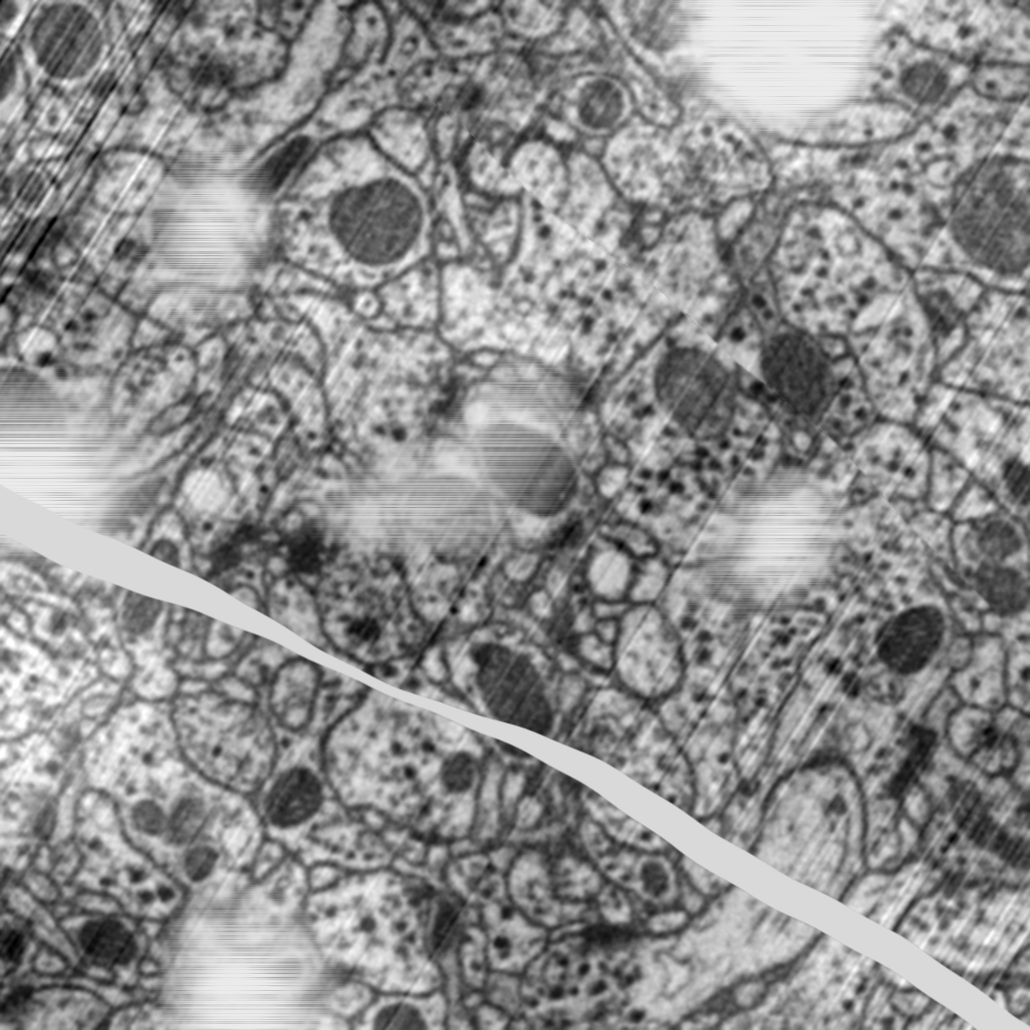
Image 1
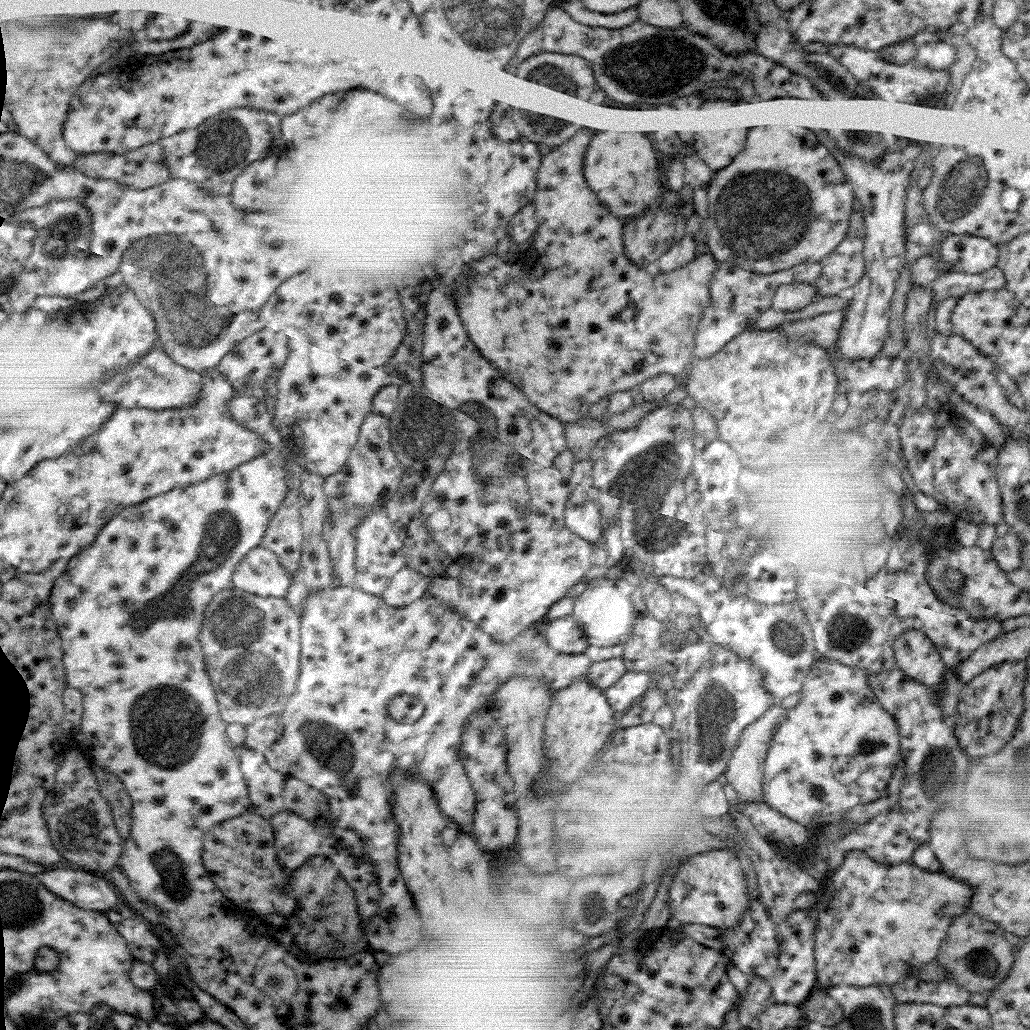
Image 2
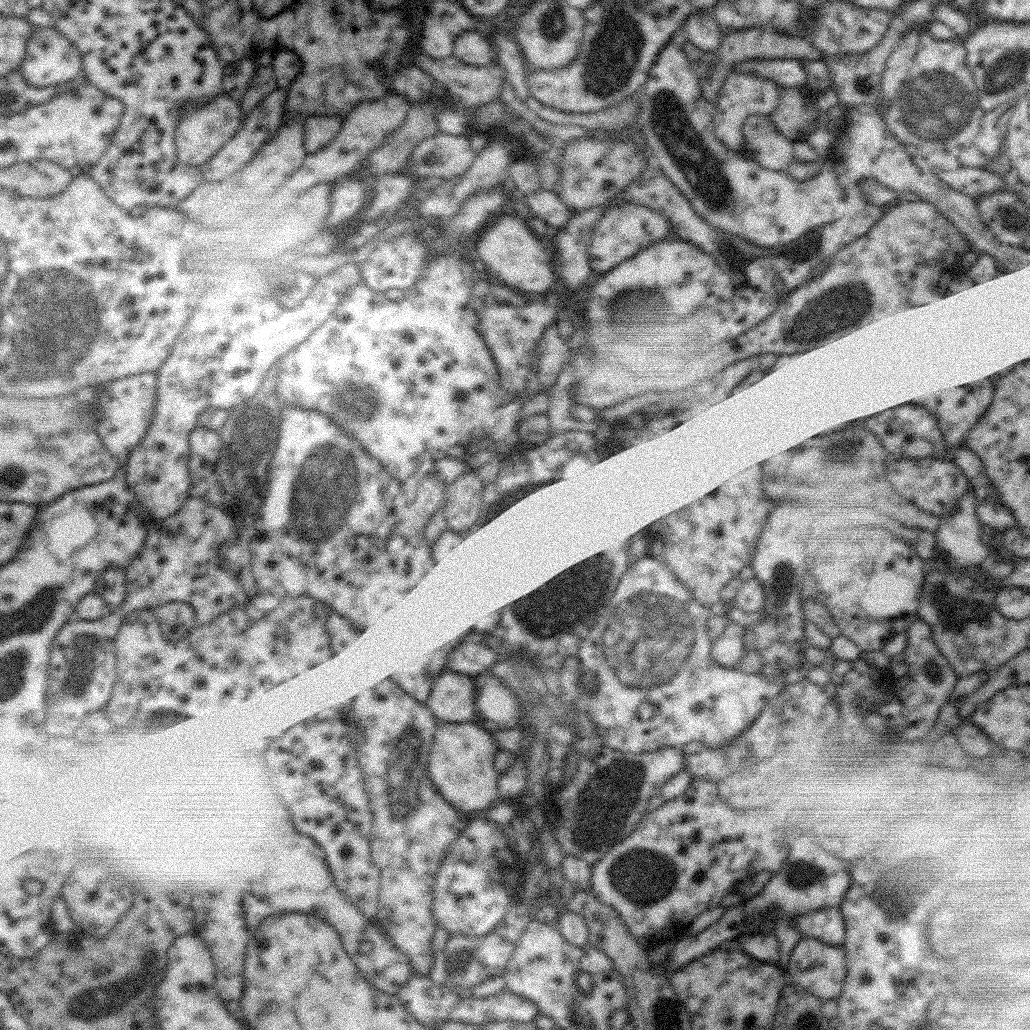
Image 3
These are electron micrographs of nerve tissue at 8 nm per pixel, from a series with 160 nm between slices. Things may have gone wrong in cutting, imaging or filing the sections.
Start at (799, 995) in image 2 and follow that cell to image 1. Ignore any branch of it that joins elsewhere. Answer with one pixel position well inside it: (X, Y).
(473, 969)

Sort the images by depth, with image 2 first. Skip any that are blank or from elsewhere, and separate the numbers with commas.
2, 1, 3

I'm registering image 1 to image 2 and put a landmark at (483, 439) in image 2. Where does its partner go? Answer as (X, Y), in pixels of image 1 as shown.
(707, 372)

